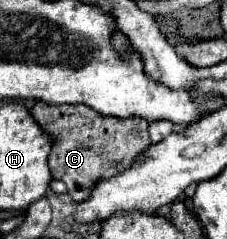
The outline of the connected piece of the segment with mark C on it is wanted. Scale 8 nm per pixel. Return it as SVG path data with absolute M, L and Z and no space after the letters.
M36 101L30 113L40 129L52 137L52 151L48 155L52 177L68 185L68 193L76 203L90 197L90 189L98 181L130 169L130 163L150 147L148 125L140 117L118 119L94 113L86 105L46 105L44 101Z

